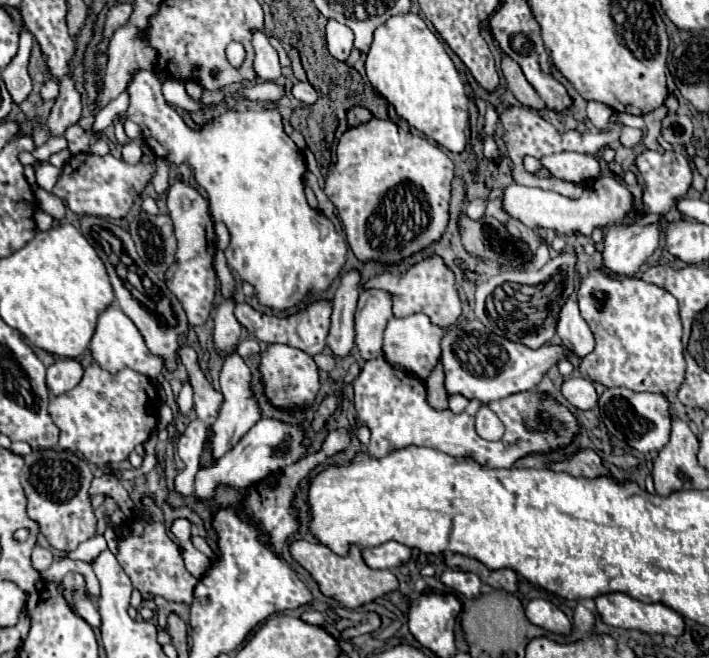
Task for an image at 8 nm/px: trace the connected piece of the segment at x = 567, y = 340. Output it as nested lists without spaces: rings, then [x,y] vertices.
[[[570,297],[560,309],[560,317],[558,317],[558,323],[556,323],[556,333],[562,339],[562,343],[572,353],[576,353],[578,357],[588,355],[594,349],[592,331],[586,325],[586,321],[580,317],[578,303],[576,303],[574,297]]]

